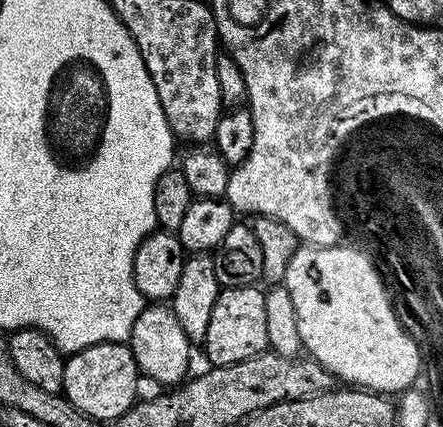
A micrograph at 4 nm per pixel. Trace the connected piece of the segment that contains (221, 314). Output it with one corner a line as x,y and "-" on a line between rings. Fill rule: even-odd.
256,285
221,288
218,303
214,303
214,312
210,315
210,328
206,331
206,339
202,343
209,366
242,363
242,359
257,357
268,349
264,295
265,290

